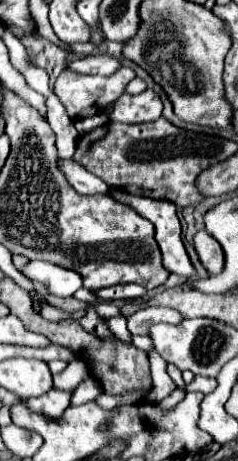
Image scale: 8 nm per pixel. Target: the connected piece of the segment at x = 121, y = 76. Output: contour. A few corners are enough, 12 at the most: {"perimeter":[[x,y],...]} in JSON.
{"perimeter":[[63,71],[53,91],[77,121],[103,113],[135,73]]}

